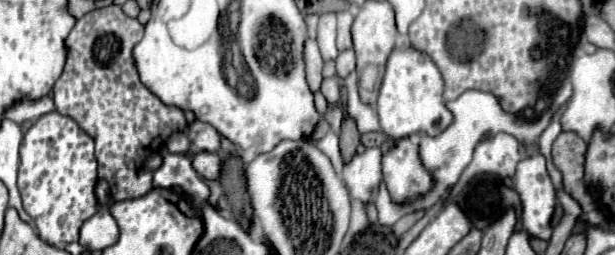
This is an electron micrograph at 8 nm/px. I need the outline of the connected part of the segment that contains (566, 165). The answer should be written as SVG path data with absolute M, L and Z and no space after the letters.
M563 131L553 143L553 163L563 175L565 191L585 207L583 213L589 213L599 203L595 197L587 195L587 189L583 187L585 149L587 149L587 143L583 143L583 139L579 139L579 135L575 135L571 131Z

